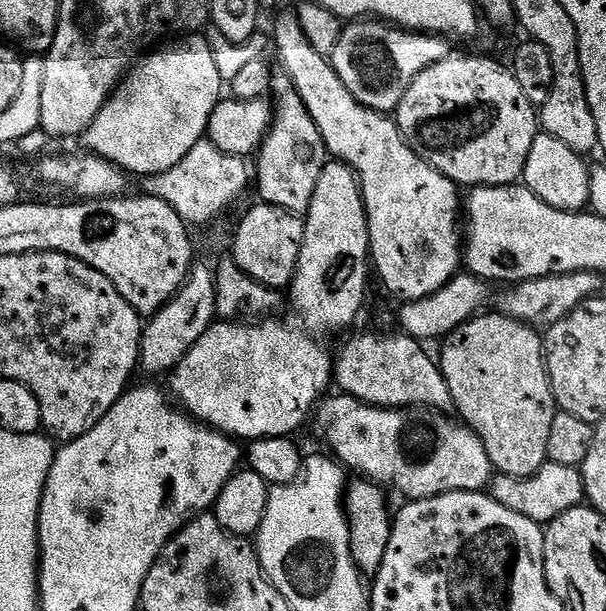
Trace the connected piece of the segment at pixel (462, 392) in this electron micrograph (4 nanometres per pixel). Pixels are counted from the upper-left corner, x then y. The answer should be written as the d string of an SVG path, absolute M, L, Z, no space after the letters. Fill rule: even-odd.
M483 312L459 326L445 339L440 365L452 392L457 417L469 426L488 452L495 471L517 478L530 478L548 461L548 431L556 413L554 393L546 371L544 338L535 327L508 318L501 312Z

